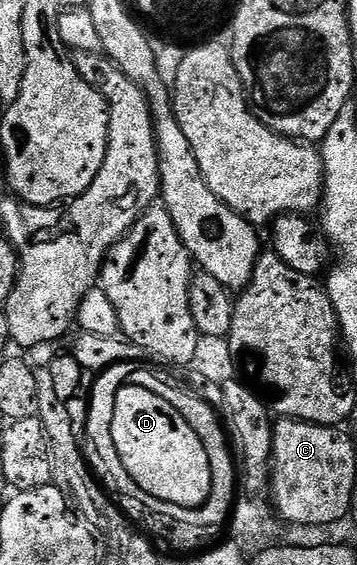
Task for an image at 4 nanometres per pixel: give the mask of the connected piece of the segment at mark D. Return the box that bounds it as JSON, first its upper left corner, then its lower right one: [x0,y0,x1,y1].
[111,385,211,507]

